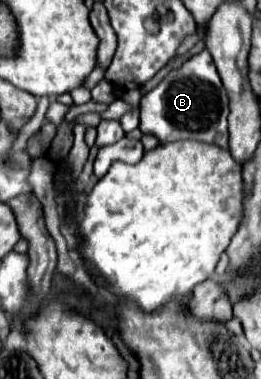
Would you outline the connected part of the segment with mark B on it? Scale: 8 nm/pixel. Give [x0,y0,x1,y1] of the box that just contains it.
[140,51,228,149]

